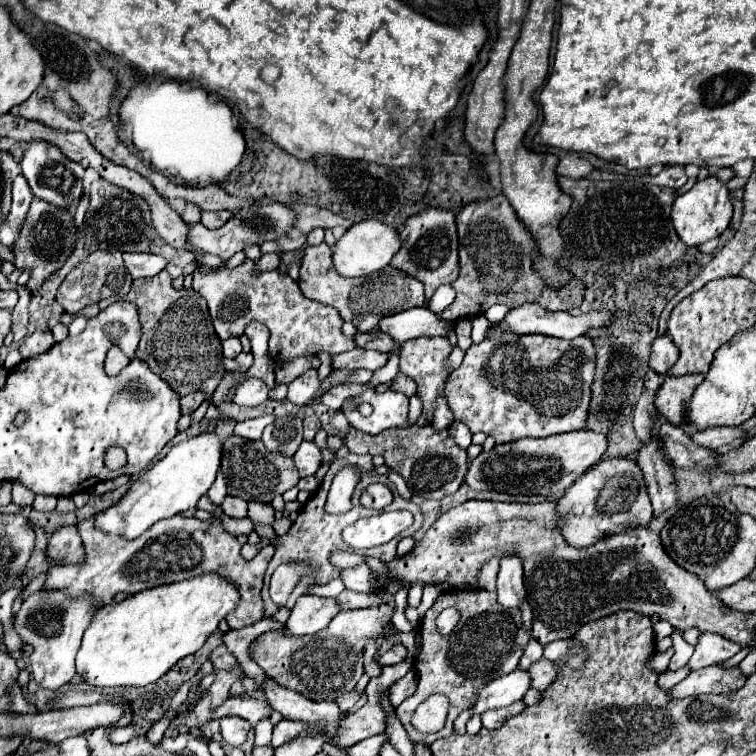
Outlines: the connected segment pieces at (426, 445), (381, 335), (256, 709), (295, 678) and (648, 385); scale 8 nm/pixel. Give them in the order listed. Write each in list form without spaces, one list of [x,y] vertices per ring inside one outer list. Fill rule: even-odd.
[[[433,424],[427,426],[407,426],[407,428],[389,428],[377,436],[369,436],[367,432],[349,428],[345,446],[353,454],[381,454],[385,458],[385,464],[399,472],[407,482],[417,482],[421,478],[421,486],[409,486],[409,490],[415,496],[421,498],[435,498],[441,500],[449,494],[455,494],[459,486],[465,480],[467,474],[467,450],[459,448],[453,438],[449,436],[449,430],[435,430]],[[453,446],[455,446],[455,464],[453,464]]]
[[[373,330],[373,332],[357,332],[355,342],[361,348],[371,348],[371,350],[379,350],[379,352],[391,352],[395,348],[391,336],[385,334],[385,332],[377,332],[377,330]]]
[[[237,696],[237,698],[229,698],[227,702],[223,702],[217,710],[215,710],[215,718],[223,718],[223,716],[239,716],[251,722],[251,726],[255,726],[259,720],[269,718],[271,716],[271,704],[267,700],[255,700],[255,698],[245,698],[245,696]]]
[[[379,604],[371,608],[339,612],[327,628],[313,636],[293,636],[287,630],[265,632],[249,644],[251,658],[281,686],[297,690],[309,700],[337,700],[341,692],[351,692],[357,680],[363,676],[365,640],[381,636],[383,626],[391,622],[393,610],[395,608],[391,604]]]
[[[653,370],[645,372],[645,390],[647,390],[649,394],[653,394],[653,392],[659,390],[659,386],[661,386],[661,376],[655,374]]]

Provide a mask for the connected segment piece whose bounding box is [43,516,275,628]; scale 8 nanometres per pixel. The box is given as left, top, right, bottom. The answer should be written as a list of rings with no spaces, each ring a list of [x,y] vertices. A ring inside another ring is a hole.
[[[173,516],[157,522],[143,536],[135,540],[125,540],[121,536],[109,536],[93,528],[93,520],[83,520],[77,524],[83,538],[87,560],[79,566],[51,566],[47,570],[47,580],[43,590],[61,590],[67,596],[93,596],[93,606],[105,606],[113,600],[117,592],[137,594],[147,588],[189,580],[201,574],[219,574],[225,580],[233,582],[241,594],[239,604],[225,618],[231,628],[243,628],[265,618],[261,586],[267,564],[273,558],[275,548],[263,546],[261,552],[251,560],[243,560],[239,554],[239,542],[235,536],[225,532],[221,520],[203,522],[197,518]]]

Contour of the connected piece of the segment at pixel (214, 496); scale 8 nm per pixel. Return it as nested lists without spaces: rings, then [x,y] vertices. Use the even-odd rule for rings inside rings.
[[[221,472],[217,474],[217,480],[215,480],[215,484],[209,488],[209,492],[207,492],[207,496],[209,496],[209,500],[213,502],[213,504],[221,504],[221,500],[227,496],[227,488],[225,488],[225,478],[221,476]]]

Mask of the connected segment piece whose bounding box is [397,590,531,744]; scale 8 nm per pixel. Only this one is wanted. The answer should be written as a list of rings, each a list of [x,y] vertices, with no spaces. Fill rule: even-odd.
[[[487,590],[441,592],[421,622],[421,650],[415,656],[415,670],[419,672],[417,692],[397,708],[397,718],[403,722],[411,742],[431,744],[439,738],[453,734],[453,720],[473,704],[475,692],[481,686],[485,686],[487,682],[491,682],[493,678],[505,676],[517,668],[517,662],[519,662],[529,638],[531,638],[531,634],[523,628],[521,612],[519,610],[505,612],[497,604],[495,592],[487,592]],[[445,608],[457,608],[461,612],[461,620],[449,636],[441,636],[435,626],[435,618]],[[431,694],[443,694],[449,698],[449,714],[447,714],[447,722],[445,722],[443,730],[439,730],[435,734],[421,734],[413,728],[411,716],[413,716],[415,708],[423,700],[427,700]]]

